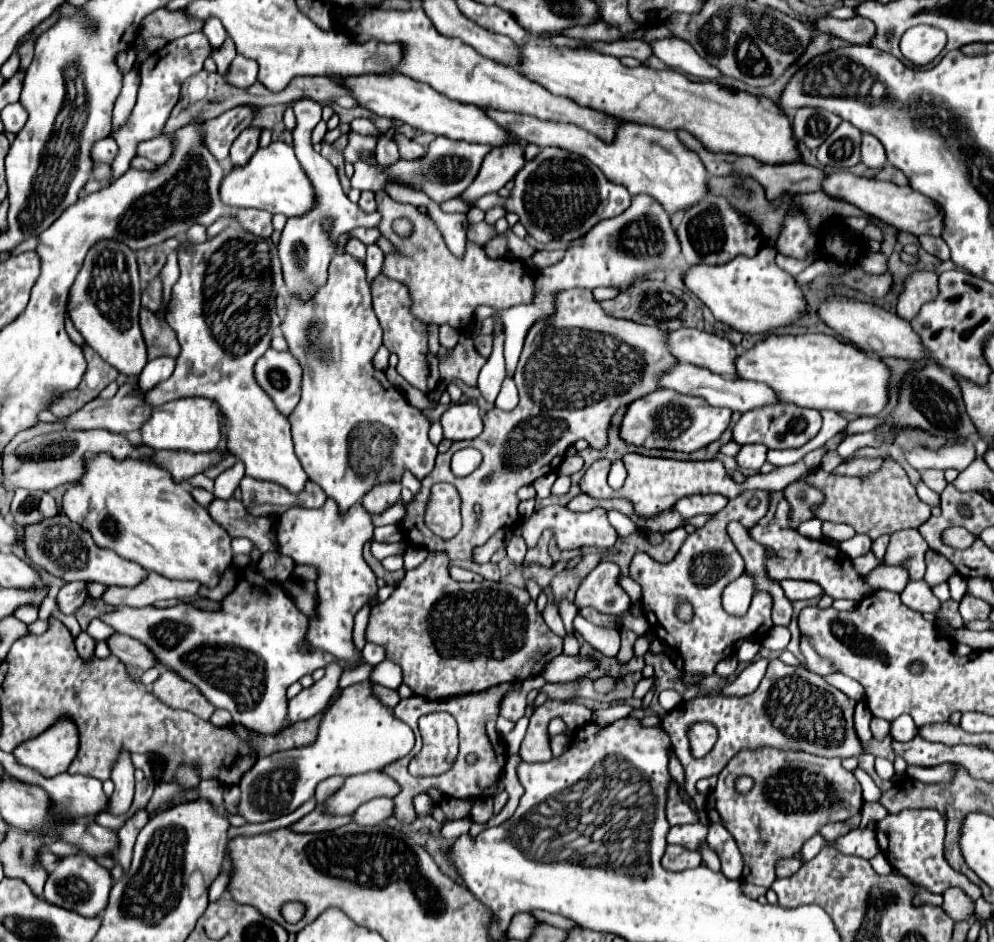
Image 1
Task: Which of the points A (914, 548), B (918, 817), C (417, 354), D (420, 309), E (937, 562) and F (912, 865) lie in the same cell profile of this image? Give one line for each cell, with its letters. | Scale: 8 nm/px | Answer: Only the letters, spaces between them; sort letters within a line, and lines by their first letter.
A
B F
C
D
E

